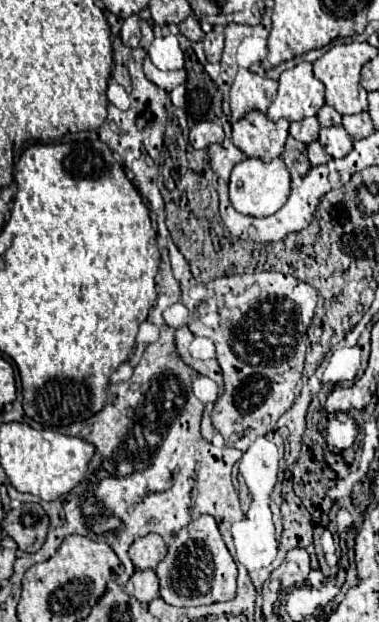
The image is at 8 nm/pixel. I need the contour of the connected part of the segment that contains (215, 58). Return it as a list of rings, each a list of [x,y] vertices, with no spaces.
[[[216,30],[208,32],[204,36],[204,52],[206,52],[206,58],[210,64],[218,64],[220,62],[220,56],[222,56],[222,48],[224,48],[224,36]]]

